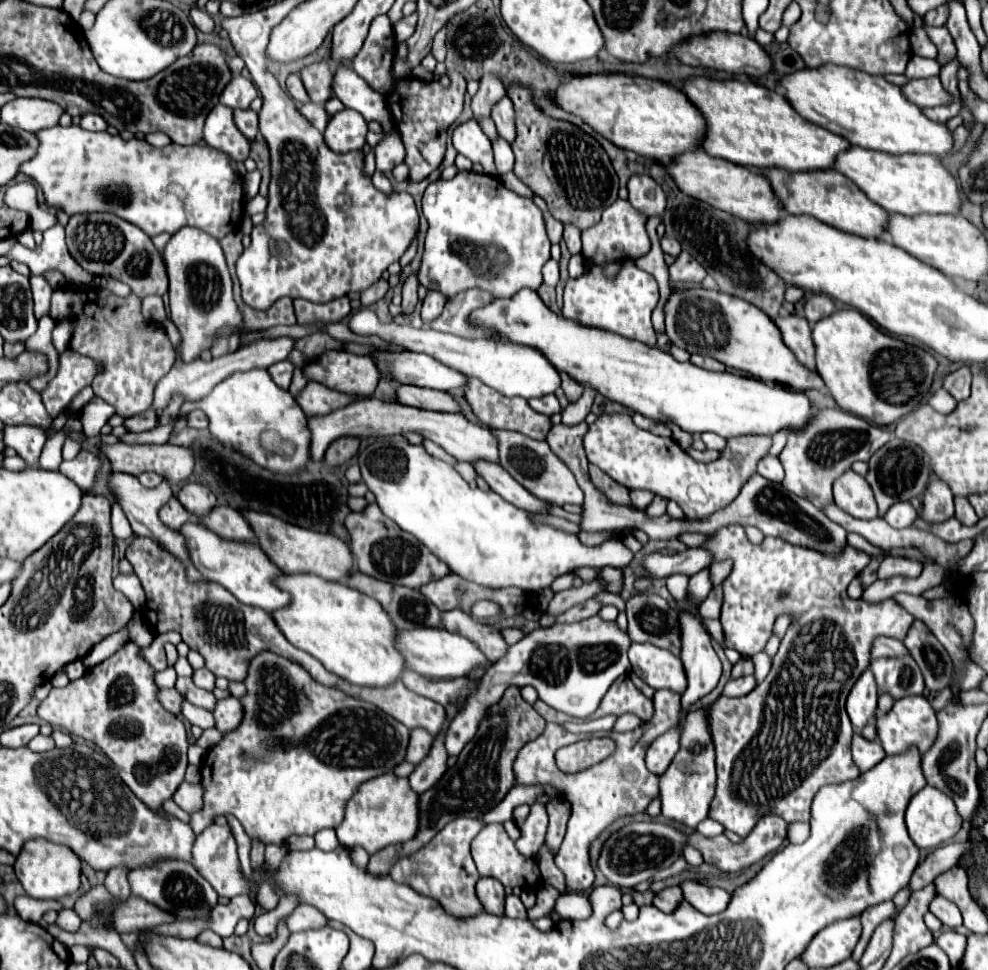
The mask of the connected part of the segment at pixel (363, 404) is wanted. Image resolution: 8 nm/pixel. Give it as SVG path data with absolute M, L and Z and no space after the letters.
M356 399L348 407L342 407L338 411L332 411L324 417L312 417L308 419L308 427L312 433L312 445L310 453L314 461L320 461L328 449L328 445L344 435L354 435L354 437L388 437L388 435L400 435L400 433L420 433L422 437L438 443L446 453L456 457L458 461L476 461L476 459L486 459L486 461L498 461L498 445L496 437L488 431L488 427L480 423L470 423L464 415L460 413L440 413L440 411L424 411L416 407L406 407L398 403L386 403L380 399Z

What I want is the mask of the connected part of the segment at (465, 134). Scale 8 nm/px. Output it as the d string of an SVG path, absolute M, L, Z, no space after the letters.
M470 119L458 125L452 133L452 143L454 143L454 149L464 157L468 157L472 163L480 163L486 175L498 177L494 167L494 157L492 157L492 143L484 135L476 119Z

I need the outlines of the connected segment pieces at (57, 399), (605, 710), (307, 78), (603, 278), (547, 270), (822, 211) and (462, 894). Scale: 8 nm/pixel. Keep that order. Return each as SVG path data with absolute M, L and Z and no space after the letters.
M66 349L60 355L58 375L50 381L46 391L42 391L42 401L50 413L50 417L58 417L64 411L72 397L96 377L96 363L90 357L84 357L72 349Z
M620 675L620 679L616 679L616 683L612 683L608 693L604 695L600 707L584 721L600 719L600 717L606 717L606 715L620 717L624 713L632 713L646 723L648 719L652 719L652 711L654 711L652 699L642 695L642 691L638 691L634 687L634 683L630 681L628 675Z
M320 61L320 63L312 63L308 67L304 67L300 71L300 77L304 81L304 87L308 91L308 97L314 101L314 103L320 103L324 105L330 95L332 95L332 71L328 67L326 61Z
M626 259L620 265L620 271L614 277L604 275L602 267L592 265L580 279L570 279L564 287L564 309L562 315L568 319L576 319L582 325L600 327L612 333L618 333L626 339L636 339L646 345L654 345L654 329L652 329L652 311L658 303L660 291L656 279L638 269L634 261Z
M550 259L546 265L544 265L544 283L546 285L552 285L552 287L556 287L556 283L558 283L558 263L554 261L554 259Z
M832 169L832 171L802 171L800 175L788 175L788 171L760 171L760 173L768 179L770 187L776 189L776 197L780 199L780 205L784 207L786 213L790 213L790 215L812 215L826 225L832 225L840 231L854 233L854 235L860 235L860 237L882 237L884 235L888 213L884 209L880 209L876 203L872 203L850 179L846 179L836 169Z
M460 817L452 819L426 847L422 847L418 853L398 859L398 863L392 867L390 877L396 883L406 883L414 891L420 891L422 895L430 895L440 901L440 905L456 917L470 917L482 911L482 905L476 897L476 881L480 879L476 865L470 855L470 843L472 839L484 829L482 819L472 819L472 817Z

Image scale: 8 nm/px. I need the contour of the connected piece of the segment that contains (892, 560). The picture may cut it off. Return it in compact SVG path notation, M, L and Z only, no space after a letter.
M886 555L877 571L880 580L894 577L894 575L916 578L920 573L922 573L920 561L908 559L908 557L896 557L896 555Z

